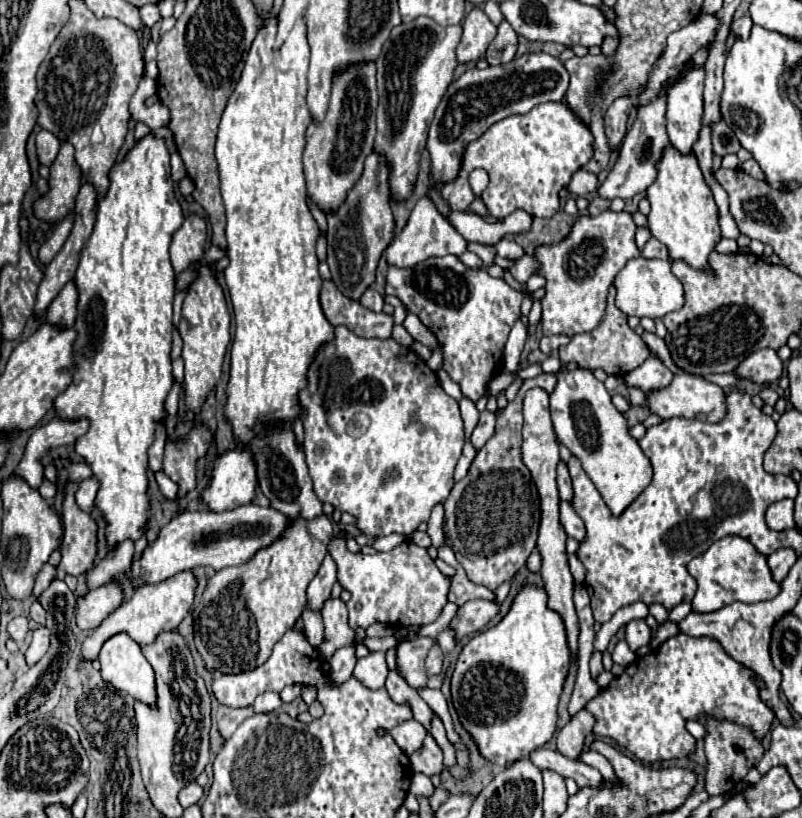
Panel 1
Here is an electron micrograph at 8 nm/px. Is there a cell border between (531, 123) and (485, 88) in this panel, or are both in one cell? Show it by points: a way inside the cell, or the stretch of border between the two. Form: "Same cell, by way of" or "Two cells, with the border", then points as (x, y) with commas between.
Two cells, with the border (460, 169), (464, 148), (470, 142), (479, 139), (497, 121), (502, 121), (511, 115), (530, 113), (531, 109), (543, 103), (564, 100)

